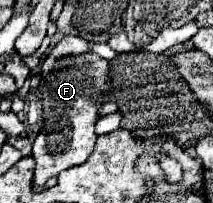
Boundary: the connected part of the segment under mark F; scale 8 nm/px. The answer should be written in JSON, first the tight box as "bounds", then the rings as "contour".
{"bounds":[33,35,109,185],"contour":[[[65,35],[47,55],[41,59],[41,67],[55,67],[49,73],[39,73],[39,99],[43,103],[43,129],[39,131],[35,143],[33,143],[33,157],[37,161],[35,167],[35,185],[45,185],[49,177],[57,177],[59,171],[69,169],[73,165],[81,165],[89,159],[89,155],[95,149],[97,133],[95,133],[95,123],[99,119],[99,109],[103,105],[103,95],[109,91],[109,61],[99,57],[93,49],[93,43],[75,37],[75,35]]]}

